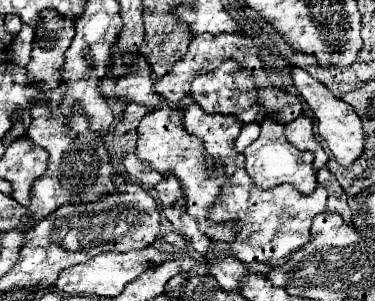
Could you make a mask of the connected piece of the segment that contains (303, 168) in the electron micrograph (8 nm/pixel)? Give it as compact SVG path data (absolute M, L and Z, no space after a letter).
M265 117L261 122L260 136L244 150L246 156L246 170L248 176L252 178L252 182L258 188L272 188L278 184L292 184L294 188L298 188L304 194L310 194L318 182L316 182L316 170L312 166L314 156L312 152L302 152L298 148L294 148L285 136L284 125L276 122L270 117Z

